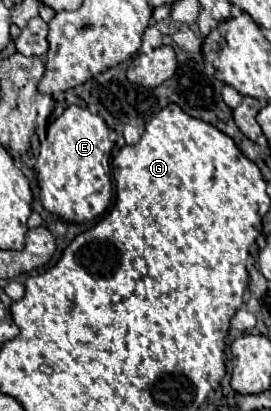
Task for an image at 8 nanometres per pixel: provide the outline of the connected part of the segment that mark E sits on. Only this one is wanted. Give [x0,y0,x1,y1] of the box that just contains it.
[35,105,111,221]

